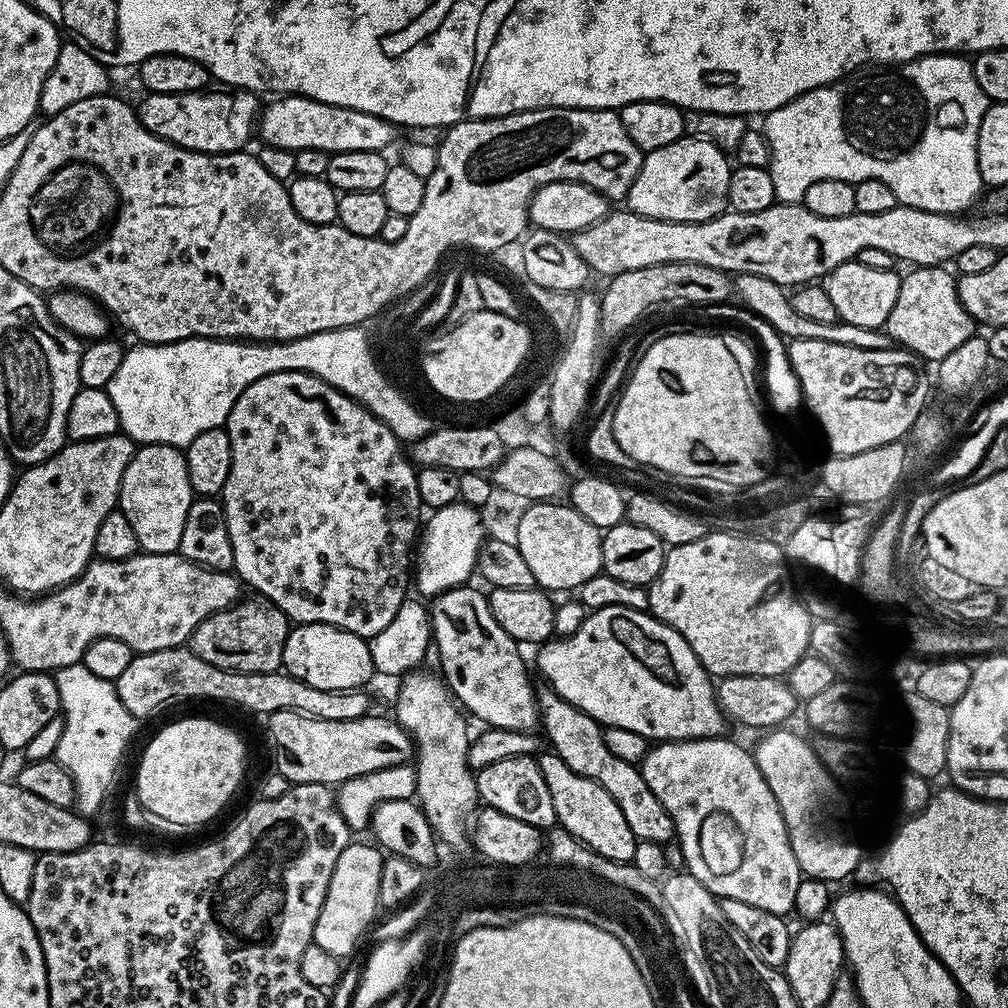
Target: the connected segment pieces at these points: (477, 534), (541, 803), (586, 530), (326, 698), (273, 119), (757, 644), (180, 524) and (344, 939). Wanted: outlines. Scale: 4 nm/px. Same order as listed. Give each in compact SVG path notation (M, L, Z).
M460 500L450 506L435 509L429 516L431 517L428 522L425 521L426 528L424 530L423 527L418 544L414 586L417 586L419 595L433 598L437 594L465 585L470 580L468 578L471 574L473 576L477 569L486 535L481 513Z
M531 755L507 756L502 758L502 762L487 764L475 773L475 778L479 799L487 807L502 814L510 814L510 818L518 818L518 822L526 822L541 830L548 830L557 823L550 789Z
M532 502L523 509L518 522L516 549L522 554L530 574L534 574L537 585L549 593L578 590L582 582L590 582L602 570L602 535L578 510L567 503Z
M188 646L133 655L130 666L126 666L122 674L118 674L114 683L118 698L122 698L122 706L126 706L126 710L130 710L130 714L137 718L158 711L163 704L168 704L171 700L225 700L228 704L241 704L252 712L271 714L290 710L334 722L350 722L350 718L362 718L370 712L367 691L364 688L318 690L314 686L306 686L306 682L288 675L283 670L228 672L198 658Z
M284 94L273 100L276 101L258 116L258 136L270 148L285 148L295 153L298 150L322 150L329 154L350 150L384 152L396 140L397 125L362 110L318 102L309 96Z
M705 531L704 536L698 538L698 542L674 544L665 551L664 565L658 574L658 578L647 585L648 612L666 626L670 626L678 634L682 634L682 638L686 638L690 650L694 650L694 654L702 662L702 666L713 677L723 678L737 676L738 674L783 677L792 669L794 662L798 662L809 651L808 643L810 642L810 634L814 623L814 617L805 608L803 599L795 591L792 593L788 589L788 584L784 581L784 564L786 568L785 549L775 545L774 542L764 541L762 538L753 535L740 535L736 532Z
M169 444L137 447L122 474L118 511L126 514L143 551L166 554L179 549L182 529L186 527L186 514L190 514L193 499L188 457L181 449Z
M349 842L346 850L338 854L338 866L334 866L334 874L328 883L324 905L312 935L312 943L321 947L326 954L337 958L350 955L356 943L371 929L378 916L378 882L382 878L385 859L385 853L372 842Z

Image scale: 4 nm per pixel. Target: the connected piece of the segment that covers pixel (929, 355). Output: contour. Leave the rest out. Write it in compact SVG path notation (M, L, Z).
M944 266L913 267L912 273L901 279L898 299L894 301L894 310L890 310L886 325L893 345L914 353L924 362L939 362L974 334L972 315L962 306L956 289L957 277L948 270Z

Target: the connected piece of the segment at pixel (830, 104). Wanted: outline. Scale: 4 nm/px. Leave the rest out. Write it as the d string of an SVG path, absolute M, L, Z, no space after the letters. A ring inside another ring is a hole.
M937 54L935 56L920 56L899 66L880 66L875 70L864 70L859 74L849 74L834 84L810 90L782 106L778 110L767 113L763 117L762 131L768 145L772 148L772 161L768 163L768 173L774 182L774 194L781 204L799 204L804 199L806 190L814 186L814 182L822 182L826 178L838 178L851 184L862 182L866 178L878 178L894 190L897 201L903 207L930 210L931 212L946 212L960 214L976 200L976 195L982 189L980 171L978 170L978 130L982 126L982 118L990 106L987 94L978 86L974 78L971 63L960 54Z

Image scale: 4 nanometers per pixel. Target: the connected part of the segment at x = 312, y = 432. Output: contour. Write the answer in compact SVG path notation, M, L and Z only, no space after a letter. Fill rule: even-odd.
M279 372L266 378L258 378L234 402L228 415L226 431L230 438L232 461L230 474L226 478L226 486L222 493L222 503L226 514L226 530L230 534L230 546L234 550L232 567L235 575L245 585L253 588L253 593L269 600L275 608L280 608L287 614L289 621L302 624L332 624L335 628L345 628L365 638L371 638L384 626L389 625L398 608L405 600L407 588L410 588L410 564L408 555L414 552L414 541L418 536L418 526L421 523L422 505L418 494L417 469L406 455L401 440L390 428L380 421L371 410L351 400L344 392L339 392L317 376L308 372Z

